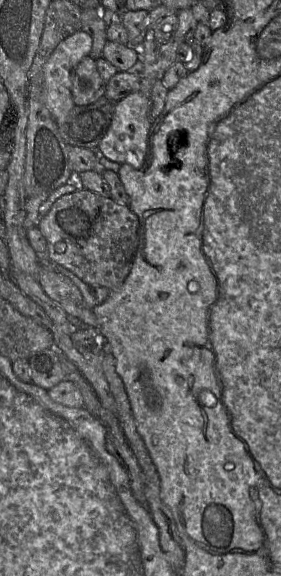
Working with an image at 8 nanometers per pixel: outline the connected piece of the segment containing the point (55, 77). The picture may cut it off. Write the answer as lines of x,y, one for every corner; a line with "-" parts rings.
79,30
63,40
50,55
43,66
44,76
44,104
57,125
64,124
75,104
71,95
72,73
78,63
90,55
92,47
91,37

